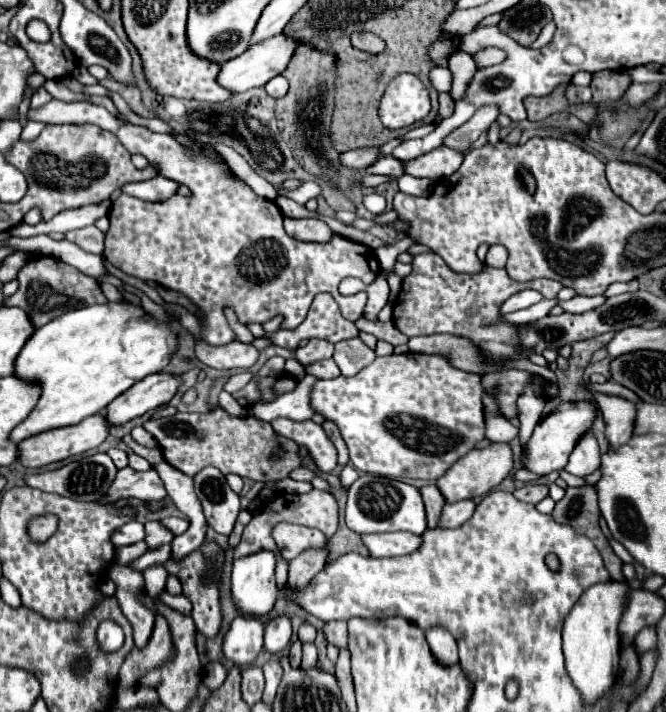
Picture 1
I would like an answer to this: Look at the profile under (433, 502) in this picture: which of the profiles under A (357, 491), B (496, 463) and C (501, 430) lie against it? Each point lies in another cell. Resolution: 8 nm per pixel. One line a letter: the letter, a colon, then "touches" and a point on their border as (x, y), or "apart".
A: touches (424, 508)
B: touches (440, 492)
C: apart

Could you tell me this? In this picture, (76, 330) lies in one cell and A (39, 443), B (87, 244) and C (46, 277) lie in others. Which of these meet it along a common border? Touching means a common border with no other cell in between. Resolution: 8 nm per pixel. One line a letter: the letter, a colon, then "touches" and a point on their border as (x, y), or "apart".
A: touches (58, 427)
B: apart
C: touches (71, 310)

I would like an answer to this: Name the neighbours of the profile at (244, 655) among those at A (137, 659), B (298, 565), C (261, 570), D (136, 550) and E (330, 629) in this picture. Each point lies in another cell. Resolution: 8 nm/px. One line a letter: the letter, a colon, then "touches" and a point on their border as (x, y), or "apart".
A: apart
B: apart
C: touches (251, 616)
D: apart
E: apart

